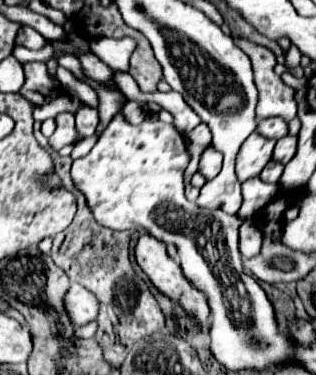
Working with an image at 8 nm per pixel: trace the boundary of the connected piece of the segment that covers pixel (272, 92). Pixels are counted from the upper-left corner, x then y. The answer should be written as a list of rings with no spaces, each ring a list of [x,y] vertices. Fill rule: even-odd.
[[[236,39],[238,47],[244,49],[252,61],[254,69],[254,83],[258,89],[258,107],[256,117],[268,119],[268,117],[282,117],[284,121],[290,121],[296,117],[296,101],[294,101],[294,89],[288,87],[278,75],[274,75],[276,57],[266,47],[254,45],[246,39]]]

